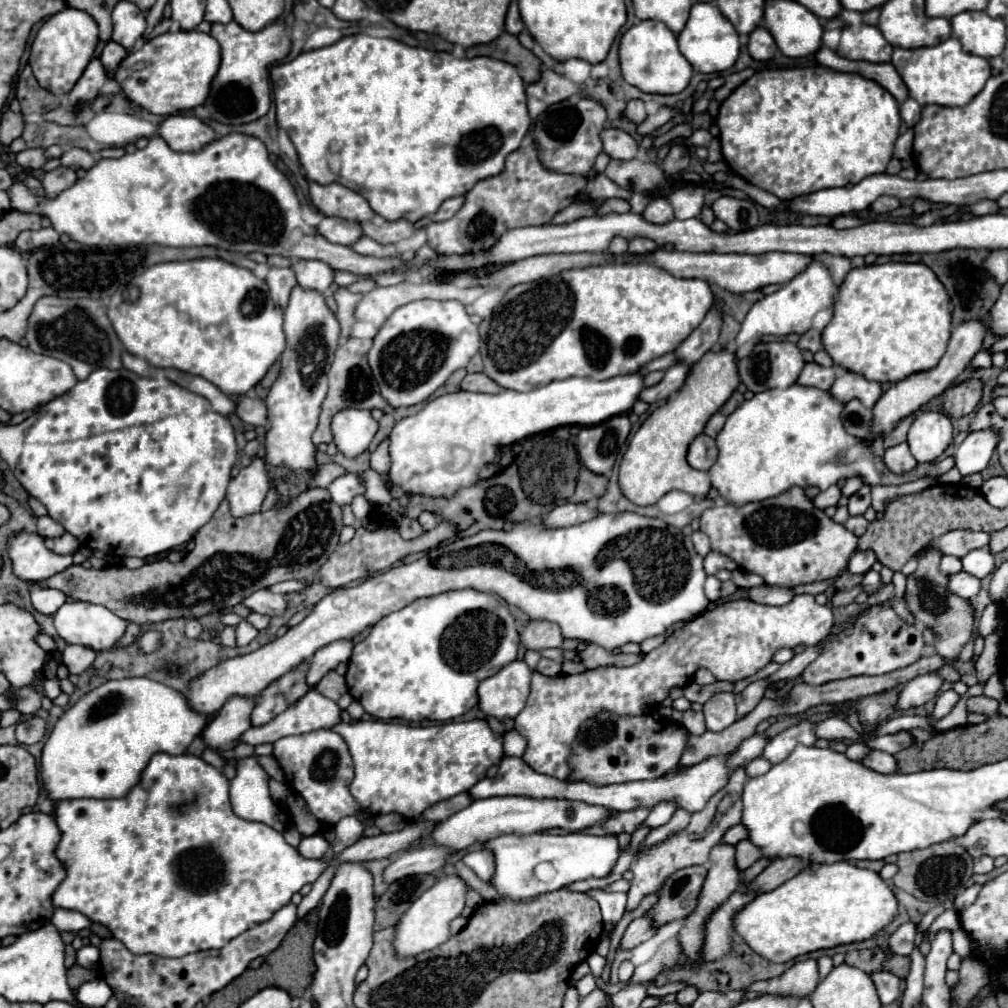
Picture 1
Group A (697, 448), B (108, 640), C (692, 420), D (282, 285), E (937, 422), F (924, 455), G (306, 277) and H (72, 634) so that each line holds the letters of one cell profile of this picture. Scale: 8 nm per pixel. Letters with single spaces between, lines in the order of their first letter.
A
B H
C
D
E F
G

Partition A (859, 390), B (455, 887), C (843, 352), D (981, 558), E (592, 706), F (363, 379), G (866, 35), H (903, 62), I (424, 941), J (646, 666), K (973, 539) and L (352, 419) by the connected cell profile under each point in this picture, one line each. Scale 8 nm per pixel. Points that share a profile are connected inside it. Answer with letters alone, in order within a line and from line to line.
A
B I
C
D
E J
F
G
H
K
L

